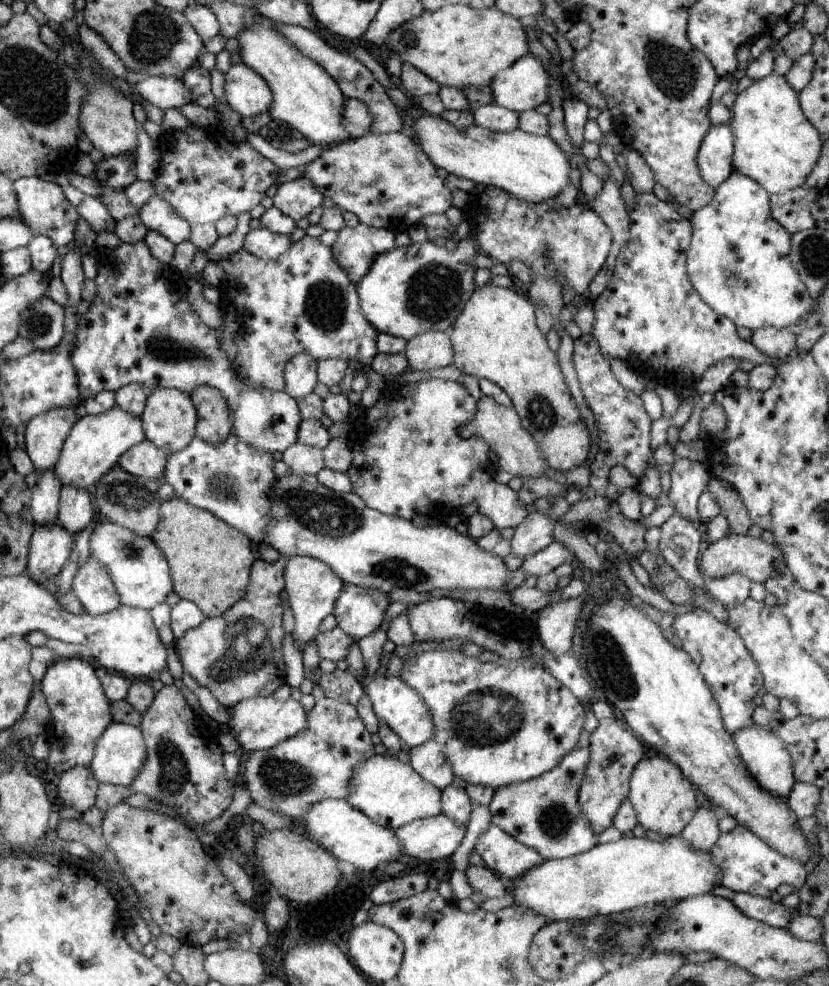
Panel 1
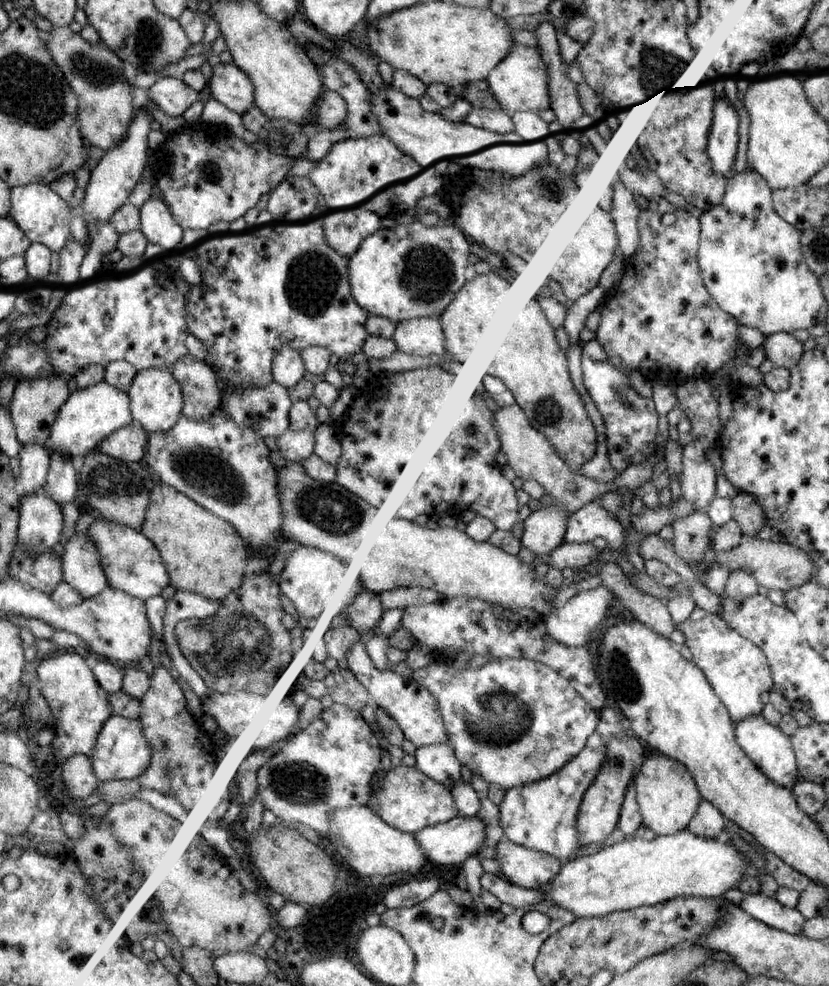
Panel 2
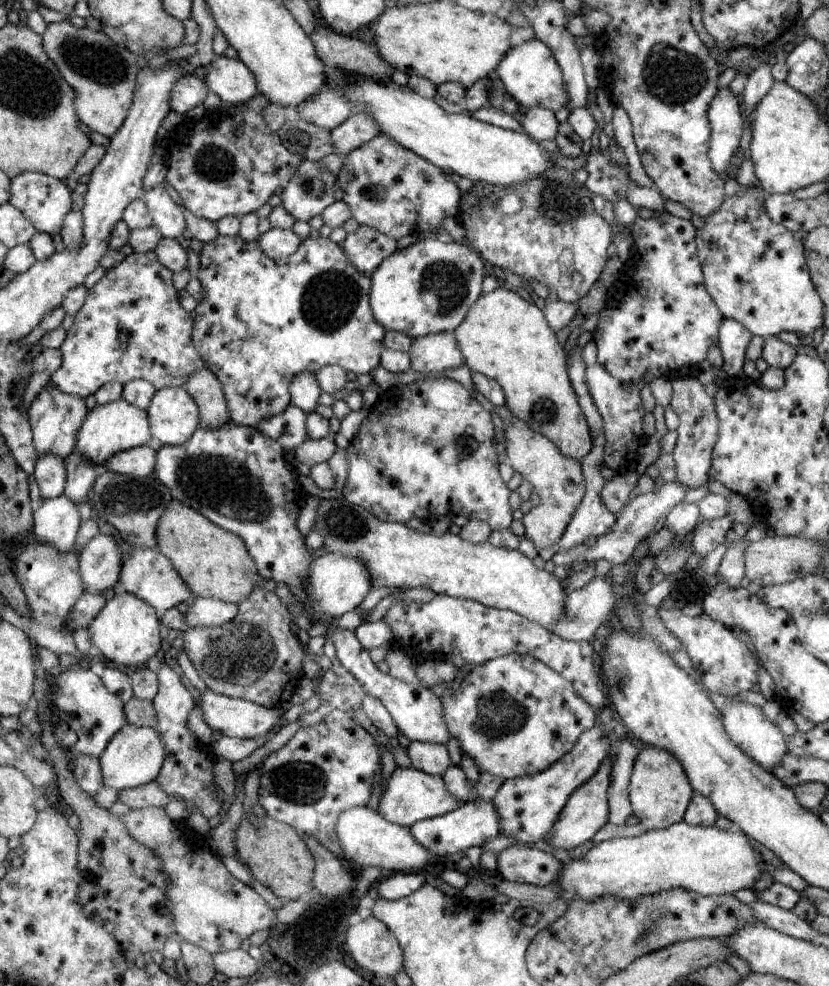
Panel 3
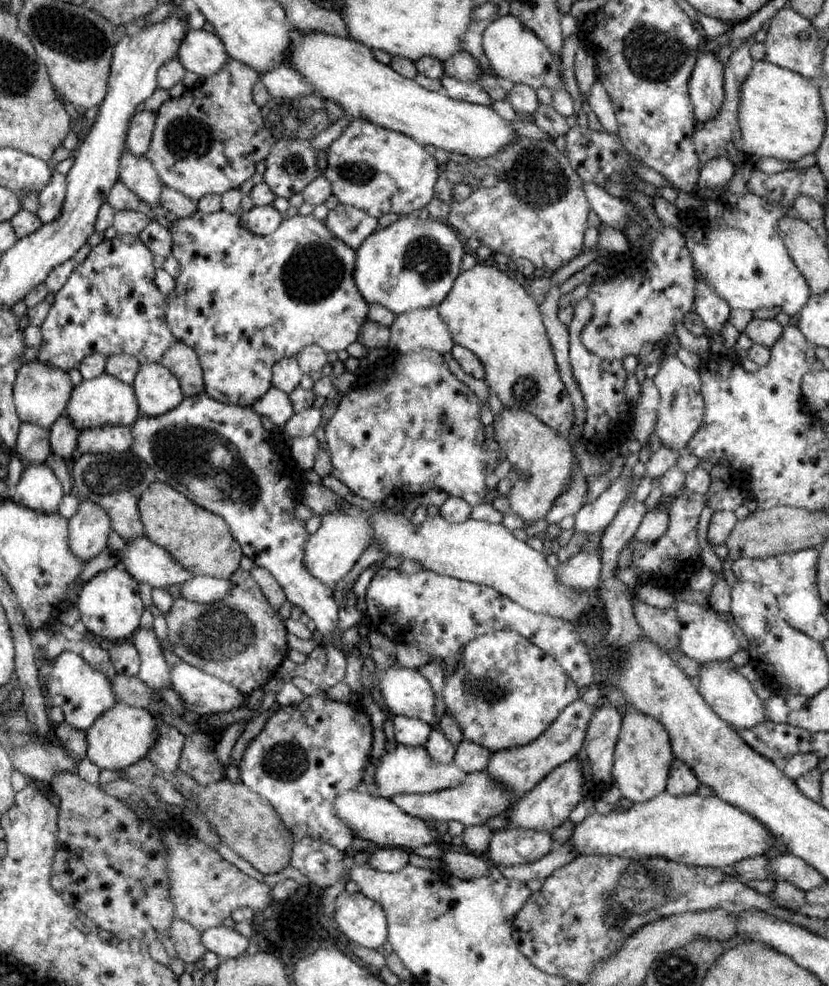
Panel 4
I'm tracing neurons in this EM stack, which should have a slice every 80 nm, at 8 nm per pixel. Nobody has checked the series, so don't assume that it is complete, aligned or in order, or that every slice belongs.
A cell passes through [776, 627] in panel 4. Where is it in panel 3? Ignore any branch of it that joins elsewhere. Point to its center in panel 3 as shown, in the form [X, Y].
[805, 686]

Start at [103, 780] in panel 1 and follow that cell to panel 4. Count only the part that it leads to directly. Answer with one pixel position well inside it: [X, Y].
[124, 735]

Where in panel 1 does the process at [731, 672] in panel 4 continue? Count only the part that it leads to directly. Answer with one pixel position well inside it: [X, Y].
[767, 758]

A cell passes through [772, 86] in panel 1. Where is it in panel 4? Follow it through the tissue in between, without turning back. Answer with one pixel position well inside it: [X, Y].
[781, 116]

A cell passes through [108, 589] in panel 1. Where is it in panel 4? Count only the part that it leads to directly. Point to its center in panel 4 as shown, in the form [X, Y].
[89, 531]

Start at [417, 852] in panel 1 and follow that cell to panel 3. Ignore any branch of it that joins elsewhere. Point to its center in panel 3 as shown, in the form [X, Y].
[447, 836]

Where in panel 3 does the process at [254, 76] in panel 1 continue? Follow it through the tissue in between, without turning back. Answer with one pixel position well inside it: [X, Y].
[230, 80]

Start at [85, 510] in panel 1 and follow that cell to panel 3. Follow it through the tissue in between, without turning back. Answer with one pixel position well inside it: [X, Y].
[81, 473]

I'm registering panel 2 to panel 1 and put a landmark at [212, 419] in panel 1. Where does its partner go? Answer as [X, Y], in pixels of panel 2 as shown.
[197, 402]

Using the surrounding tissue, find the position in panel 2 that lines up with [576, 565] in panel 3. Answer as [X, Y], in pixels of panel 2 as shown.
[582, 567]

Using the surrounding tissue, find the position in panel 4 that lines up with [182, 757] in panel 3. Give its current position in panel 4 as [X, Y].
[165, 735]

